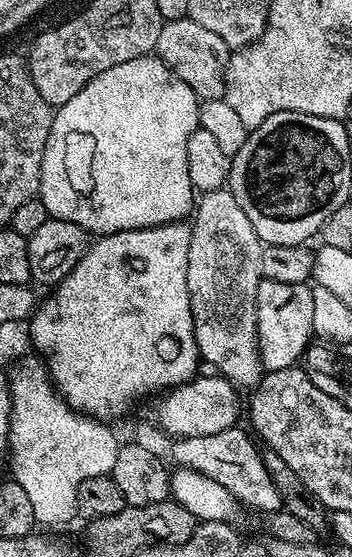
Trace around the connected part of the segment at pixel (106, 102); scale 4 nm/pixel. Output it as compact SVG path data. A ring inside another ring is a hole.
M155 56L126 60L126 64L114 64L114 68L94 76L78 96L70 96L52 116L38 191L49 215L70 220L92 236L187 219L194 210L194 191L186 168L186 144L199 127L201 105L196 93Z

